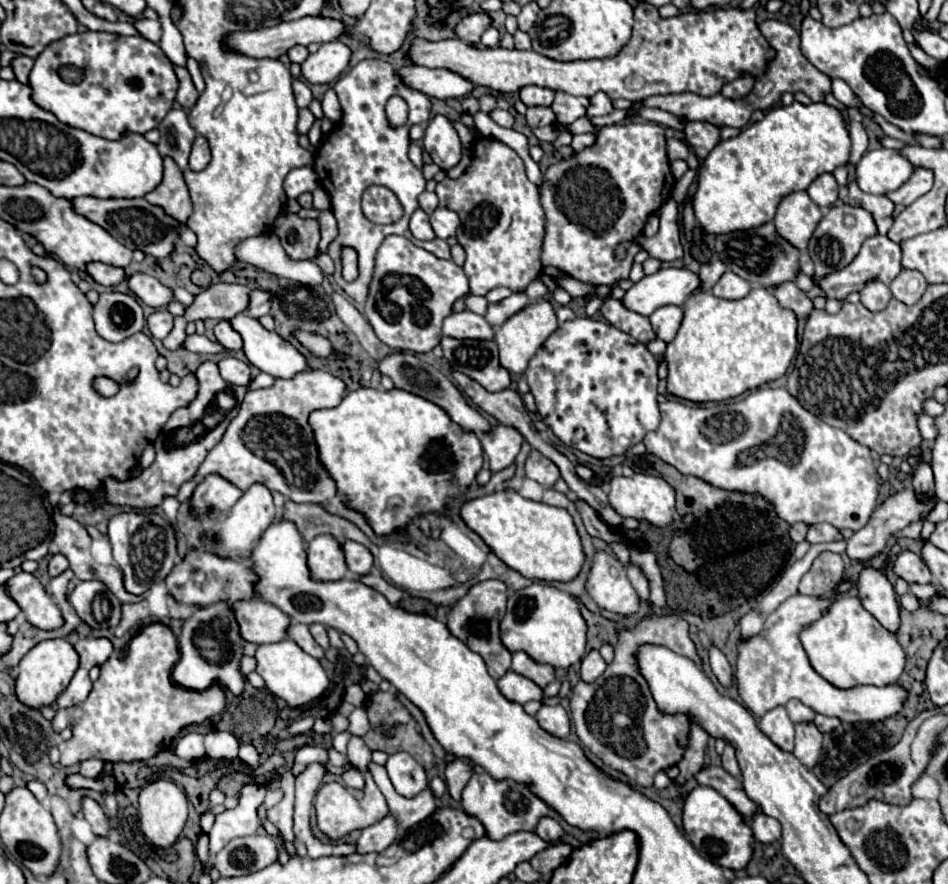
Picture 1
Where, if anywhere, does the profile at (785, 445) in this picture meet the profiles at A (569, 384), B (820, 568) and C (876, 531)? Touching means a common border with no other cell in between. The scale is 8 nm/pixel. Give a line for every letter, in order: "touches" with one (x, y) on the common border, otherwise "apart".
A: touches (658, 423)
B: apart
C: touches (868, 519)

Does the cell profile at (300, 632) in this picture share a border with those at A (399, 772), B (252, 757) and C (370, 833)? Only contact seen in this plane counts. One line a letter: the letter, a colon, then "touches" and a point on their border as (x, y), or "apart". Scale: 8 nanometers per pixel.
A: apart
B: apart
C: apart

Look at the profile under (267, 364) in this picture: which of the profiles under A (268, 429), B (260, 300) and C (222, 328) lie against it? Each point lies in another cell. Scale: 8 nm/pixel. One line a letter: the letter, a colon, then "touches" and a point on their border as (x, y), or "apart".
A: touches (293, 376)
B: touches (251, 316)
C: touches (236, 332)

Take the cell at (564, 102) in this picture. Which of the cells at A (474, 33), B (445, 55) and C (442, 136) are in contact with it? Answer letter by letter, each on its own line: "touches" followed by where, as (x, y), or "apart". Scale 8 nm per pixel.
A: apart
B: touches (572, 94)
C: apart

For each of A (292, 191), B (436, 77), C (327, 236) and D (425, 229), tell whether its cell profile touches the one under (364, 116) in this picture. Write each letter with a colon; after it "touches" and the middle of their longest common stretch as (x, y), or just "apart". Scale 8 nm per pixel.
A: touches (316, 174)
B: touches (409, 86)
C: touches (337, 230)
D: touches (412, 233)

